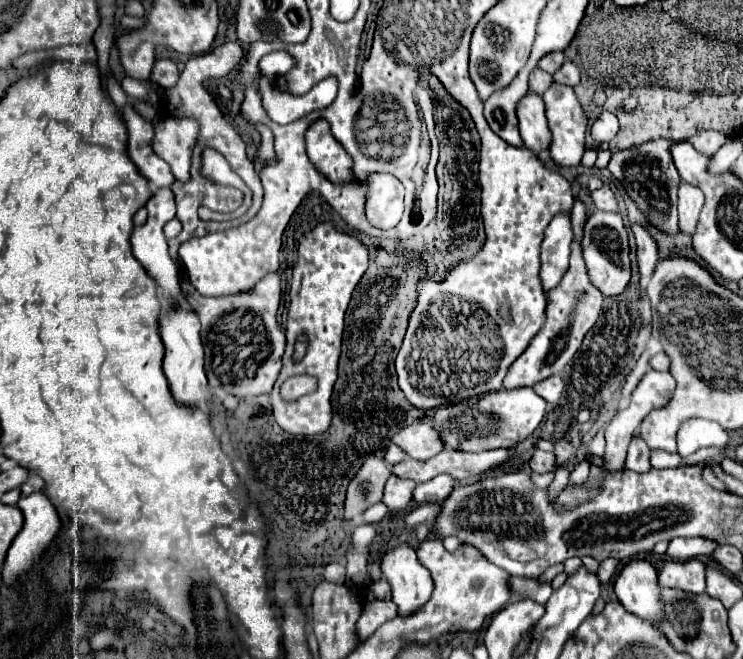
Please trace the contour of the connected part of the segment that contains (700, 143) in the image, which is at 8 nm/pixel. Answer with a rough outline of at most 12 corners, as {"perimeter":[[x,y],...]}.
{"perimeter":[[702,130],[684,142],[714,154],[726,142],[724,132]]}

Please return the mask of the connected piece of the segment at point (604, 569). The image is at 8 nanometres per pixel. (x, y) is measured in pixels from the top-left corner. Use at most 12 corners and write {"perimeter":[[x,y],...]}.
{"perimeter":[[607,558],[600,563],[597,575],[602,584],[611,579],[618,560]]}

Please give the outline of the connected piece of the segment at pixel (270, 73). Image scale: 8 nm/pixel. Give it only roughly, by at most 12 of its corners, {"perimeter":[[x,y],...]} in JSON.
{"perimeter":[[284,50],[260,60],[260,70],[270,80],[290,72],[294,58]]}

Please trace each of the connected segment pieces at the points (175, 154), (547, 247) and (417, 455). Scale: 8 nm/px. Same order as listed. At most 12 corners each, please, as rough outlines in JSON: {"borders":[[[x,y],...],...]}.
{"borders":[[[157,116],[154,150],[188,180],[198,126]],[[558,214],[544,232],[540,282],[554,290],[568,268],[570,214]],[[416,422],[392,442],[414,460],[444,450],[432,422]]]}

